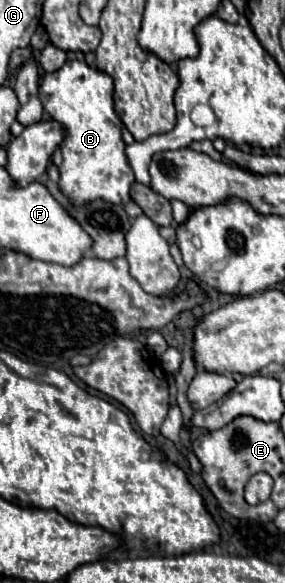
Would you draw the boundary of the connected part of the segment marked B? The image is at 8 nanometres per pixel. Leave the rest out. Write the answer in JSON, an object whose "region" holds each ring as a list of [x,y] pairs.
{"region":[[[66,61],[58,71],[46,73],[40,85],[44,111],[64,127],[60,191],[74,203],[84,205],[94,199],[104,199],[114,205],[128,203],[128,191],[134,181],[132,169],[124,155],[122,121],[114,111],[114,83],[104,71],[86,65],[86,61]]]}

